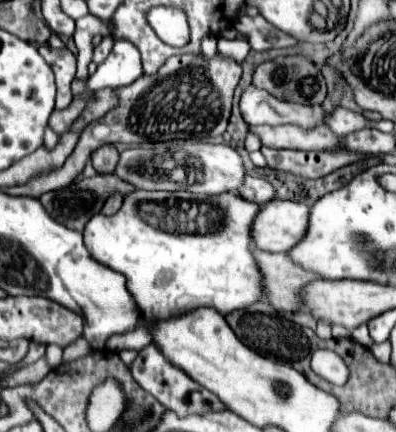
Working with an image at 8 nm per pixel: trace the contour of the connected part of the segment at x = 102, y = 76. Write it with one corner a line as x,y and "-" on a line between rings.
114,40
110,56
98,66
96,74
88,78
88,90
128,86
142,76
140,52
128,40

